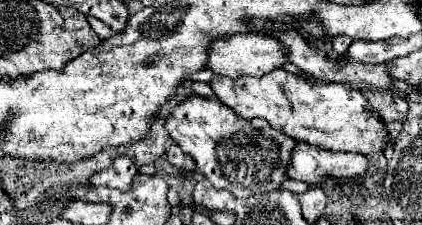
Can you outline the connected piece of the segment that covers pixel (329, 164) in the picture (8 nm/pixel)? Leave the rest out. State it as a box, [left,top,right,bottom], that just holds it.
[287,142,367,184]

